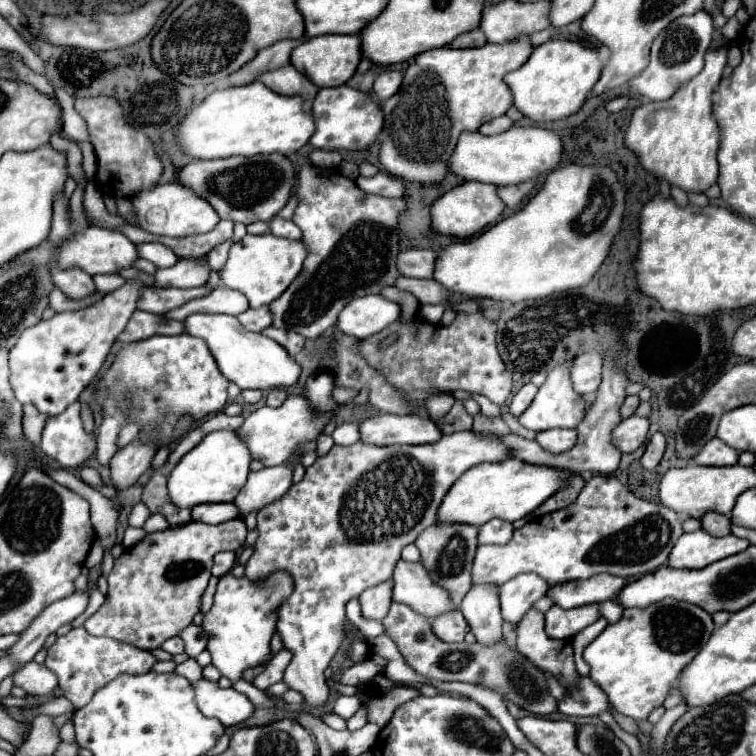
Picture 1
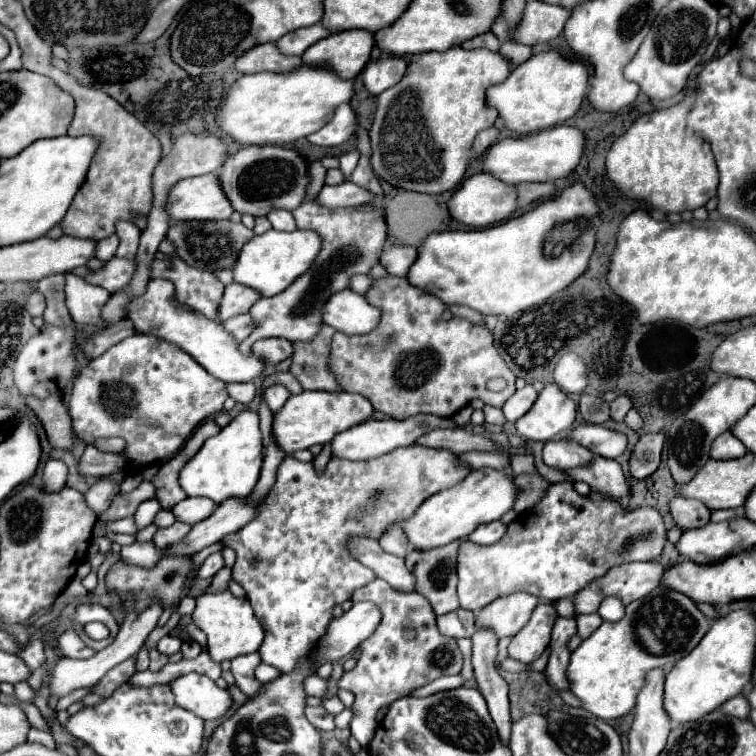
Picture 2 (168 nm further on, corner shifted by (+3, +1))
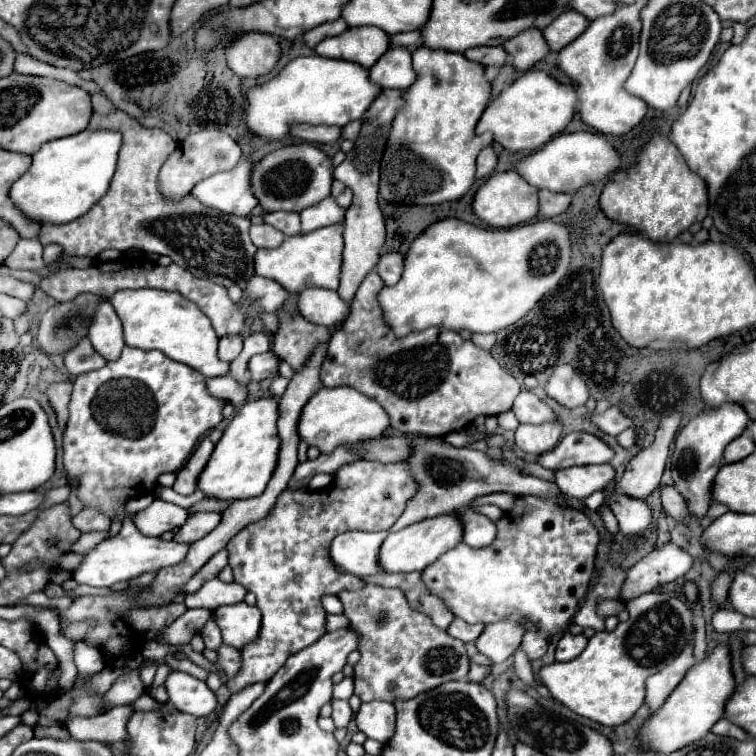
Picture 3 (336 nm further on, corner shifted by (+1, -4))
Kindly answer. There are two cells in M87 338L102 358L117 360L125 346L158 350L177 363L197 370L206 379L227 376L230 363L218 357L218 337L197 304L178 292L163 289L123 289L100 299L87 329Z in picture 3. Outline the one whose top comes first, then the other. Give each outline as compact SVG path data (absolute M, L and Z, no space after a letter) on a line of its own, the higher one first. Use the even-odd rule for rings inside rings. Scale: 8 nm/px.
M123 289L106 297L121 319L126 346L138 350L158 350L177 363L197 370L206 379L227 376L230 363L218 357L218 337L210 319L197 304L178 292L163 289Z
M105 298L96 304L86 337L108 362L117 360L126 346L121 319L115 313L111 302Z

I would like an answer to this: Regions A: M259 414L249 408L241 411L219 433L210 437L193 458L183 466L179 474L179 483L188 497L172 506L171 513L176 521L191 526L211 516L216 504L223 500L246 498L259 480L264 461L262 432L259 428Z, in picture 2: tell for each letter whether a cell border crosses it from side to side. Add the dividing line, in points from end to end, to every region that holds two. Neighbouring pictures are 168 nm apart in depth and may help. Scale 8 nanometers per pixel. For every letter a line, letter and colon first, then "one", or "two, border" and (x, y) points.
A: two, border (188, 497), (204, 496), (216, 503)

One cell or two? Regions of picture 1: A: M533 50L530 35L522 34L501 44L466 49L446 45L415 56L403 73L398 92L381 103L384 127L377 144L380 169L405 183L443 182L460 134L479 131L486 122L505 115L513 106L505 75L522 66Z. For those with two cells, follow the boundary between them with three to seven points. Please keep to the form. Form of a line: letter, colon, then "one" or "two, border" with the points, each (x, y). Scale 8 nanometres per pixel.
A: one

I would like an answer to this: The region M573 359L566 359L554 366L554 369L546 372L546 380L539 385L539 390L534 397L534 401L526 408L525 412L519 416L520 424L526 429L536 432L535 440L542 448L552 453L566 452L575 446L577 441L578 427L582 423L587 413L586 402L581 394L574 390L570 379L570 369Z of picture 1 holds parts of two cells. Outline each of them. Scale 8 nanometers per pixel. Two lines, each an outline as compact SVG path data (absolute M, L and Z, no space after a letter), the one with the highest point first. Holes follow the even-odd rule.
M566 359L554 366L554 369L546 372L546 380L539 385L539 390L534 397L534 401L526 408L525 412L519 416L520 424L526 429L534 430L538 433L541 430L551 429L575 429L582 423L587 413L586 402L581 394L574 390L570 379L570 369L573 359Z
M576 429L541 430L536 434L535 440L545 450L559 454L575 446L577 431Z

